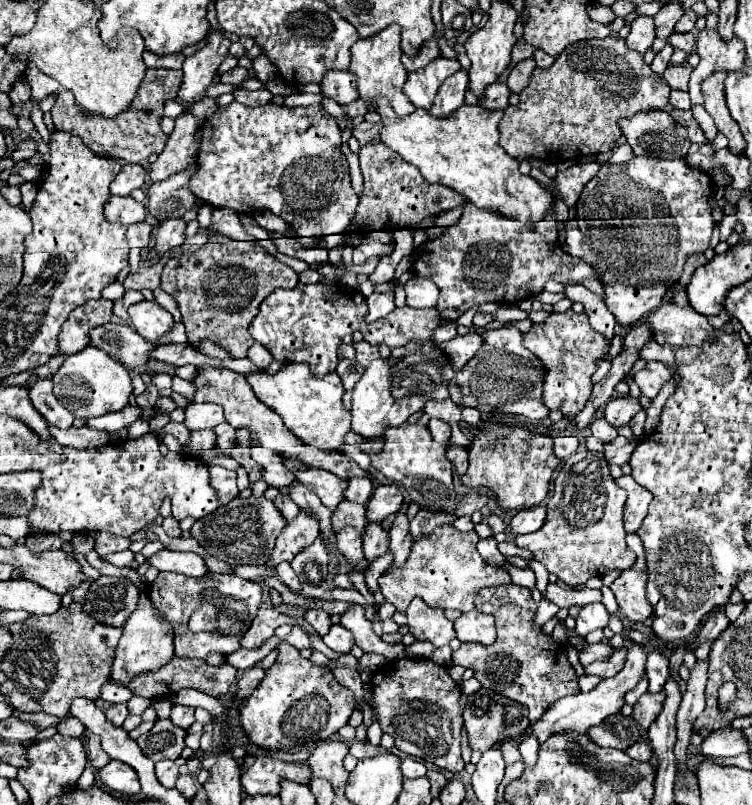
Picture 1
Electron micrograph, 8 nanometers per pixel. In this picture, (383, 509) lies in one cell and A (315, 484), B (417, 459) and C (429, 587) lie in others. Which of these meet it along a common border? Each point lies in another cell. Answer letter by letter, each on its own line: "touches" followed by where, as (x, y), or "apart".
A: apart
B: touches (401, 489)
C: apart

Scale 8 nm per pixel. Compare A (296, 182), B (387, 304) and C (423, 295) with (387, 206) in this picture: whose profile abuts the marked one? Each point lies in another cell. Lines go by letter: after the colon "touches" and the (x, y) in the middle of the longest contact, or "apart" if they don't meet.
A: touches (355, 210)
B: apart
C: apart

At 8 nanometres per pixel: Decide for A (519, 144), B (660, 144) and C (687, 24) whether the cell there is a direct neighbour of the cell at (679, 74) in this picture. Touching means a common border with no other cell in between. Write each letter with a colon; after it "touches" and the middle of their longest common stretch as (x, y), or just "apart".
A: touches (666, 82)
B: apart
C: apart

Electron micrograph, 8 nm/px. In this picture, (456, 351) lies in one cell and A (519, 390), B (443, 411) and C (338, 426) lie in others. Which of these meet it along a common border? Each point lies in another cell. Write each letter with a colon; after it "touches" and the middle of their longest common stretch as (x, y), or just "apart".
A: touches (474, 354)
B: apart
C: apart

